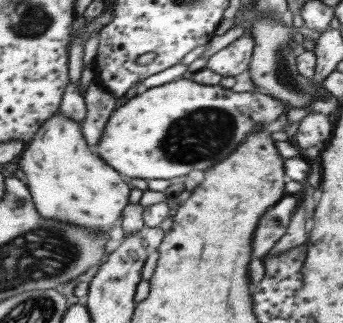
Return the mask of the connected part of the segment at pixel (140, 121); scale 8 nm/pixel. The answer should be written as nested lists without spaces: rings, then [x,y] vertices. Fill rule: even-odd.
[[[177,78],[145,89],[121,106],[111,116],[97,154],[111,162],[111,166],[125,177],[171,180],[185,176],[191,170],[205,170],[215,162],[221,162],[221,158],[231,154],[233,148],[258,126],[279,118],[284,113],[283,106],[283,102],[257,90],[231,92],[231,89],[223,90],[218,84],[209,86]]]

